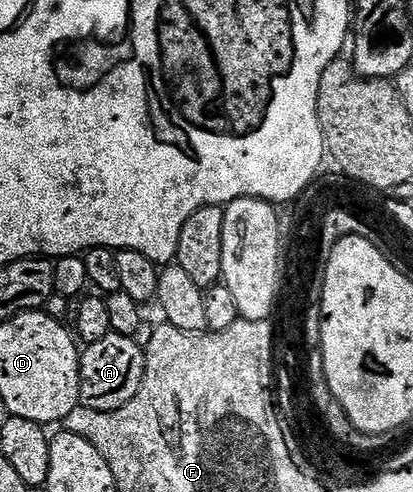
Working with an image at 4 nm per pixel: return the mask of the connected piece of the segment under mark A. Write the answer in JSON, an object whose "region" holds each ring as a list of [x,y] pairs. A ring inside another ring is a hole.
{"region":[[[114,333],[103,337],[103,341],[88,344],[80,352],[81,360],[81,397],[80,406],[96,411],[118,411],[135,393],[144,377],[145,353],[142,344],[136,338]]]}

